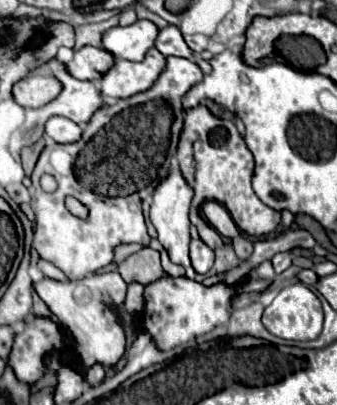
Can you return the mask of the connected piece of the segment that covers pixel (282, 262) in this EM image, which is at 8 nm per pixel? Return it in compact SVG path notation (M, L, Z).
M277 253L277 255L273 255L271 263L273 263L275 273L281 273L281 271L285 271L291 265L291 255L289 253Z

